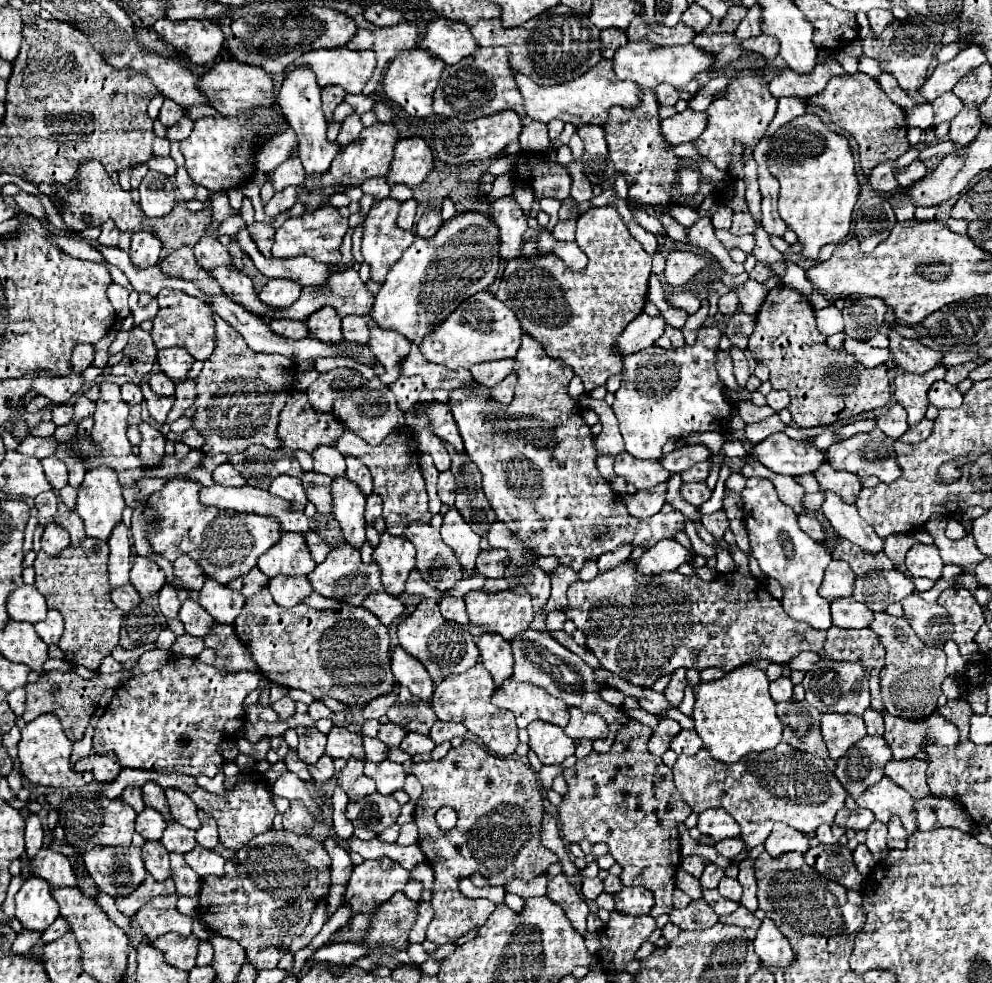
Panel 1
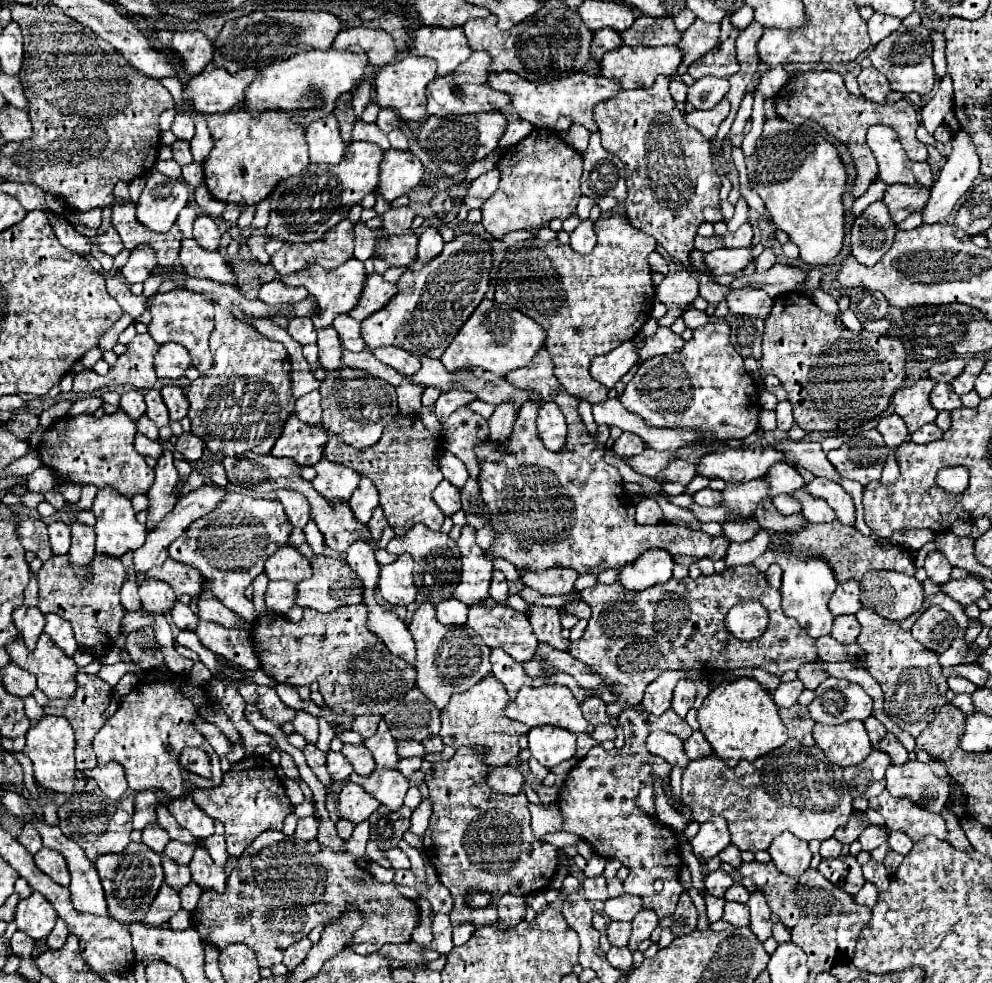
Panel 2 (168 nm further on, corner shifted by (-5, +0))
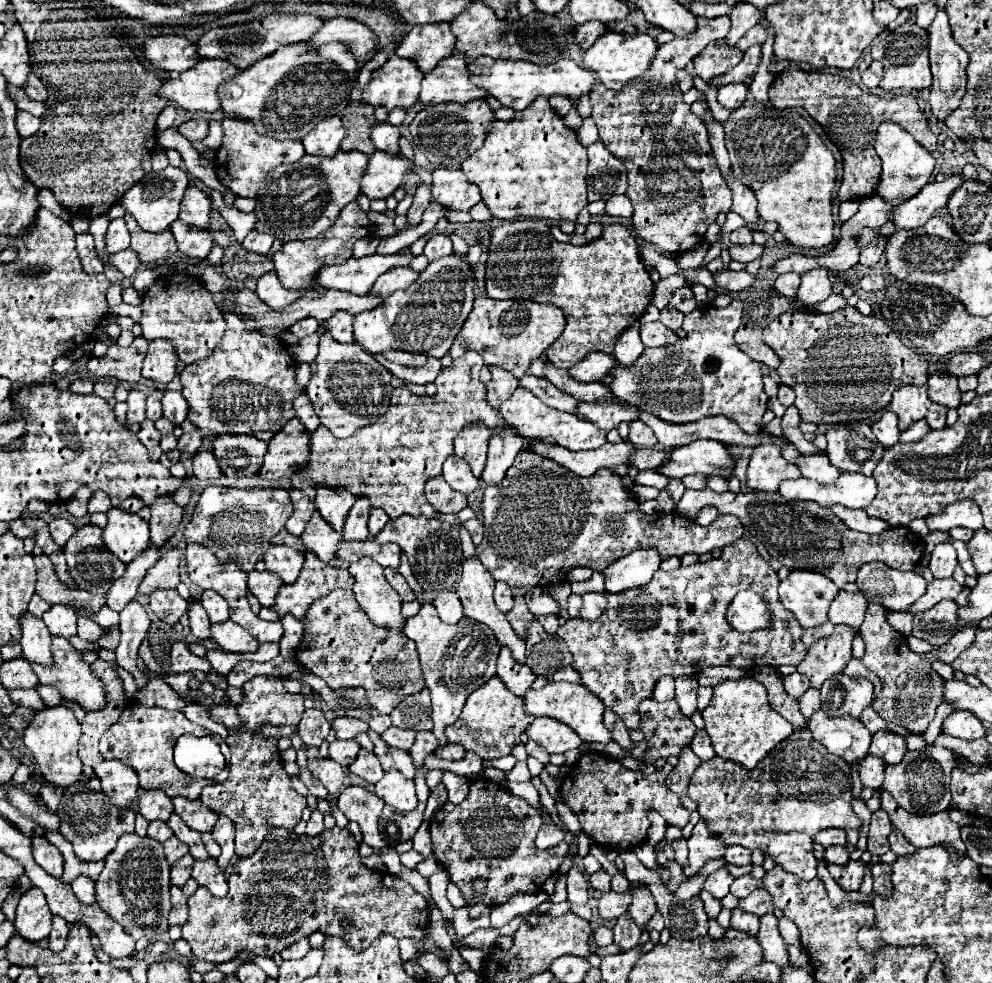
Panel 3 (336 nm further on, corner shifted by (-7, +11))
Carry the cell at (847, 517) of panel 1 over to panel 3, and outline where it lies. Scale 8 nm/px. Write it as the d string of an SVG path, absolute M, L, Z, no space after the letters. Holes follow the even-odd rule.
M810 454L810 456L800 456L796 466L800 468L800 474L808 480L816 480L820 484L832 484L838 476L840 470L830 466L828 458L824 454Z

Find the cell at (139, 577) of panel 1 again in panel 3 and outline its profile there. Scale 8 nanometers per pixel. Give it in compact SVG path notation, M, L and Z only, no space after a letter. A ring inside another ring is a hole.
M158 590L150 594L150 608L162 622L172 626L186 612L188 602L176 590Z

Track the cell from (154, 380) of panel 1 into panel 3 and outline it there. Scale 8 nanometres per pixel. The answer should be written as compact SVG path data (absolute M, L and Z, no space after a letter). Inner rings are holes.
M164 392L164 398L162 398L162 412L164 412L164 418L170 420L172 424L180 426L184 420L186 420L186 414L188 414L188 404L186 400L182 398L180 392Z

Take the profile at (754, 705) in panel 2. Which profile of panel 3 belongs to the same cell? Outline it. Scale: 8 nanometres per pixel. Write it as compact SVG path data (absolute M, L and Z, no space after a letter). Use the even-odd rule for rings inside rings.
M754 678L724 680L714 686L712 700L702 712L702 718L716 756L738 762L746 770L752 770L776 744L780 744L780 740L786 740L794 732L794 726L790 726L788 720L772 710L772 706L768 704L766 688Z

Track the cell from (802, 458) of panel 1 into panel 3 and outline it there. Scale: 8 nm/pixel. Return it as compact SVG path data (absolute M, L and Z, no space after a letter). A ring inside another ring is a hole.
M698 440L670 450L670 460L656 472L668 478L684 478L686 474L728 476L734 472L734 460L722 442Z

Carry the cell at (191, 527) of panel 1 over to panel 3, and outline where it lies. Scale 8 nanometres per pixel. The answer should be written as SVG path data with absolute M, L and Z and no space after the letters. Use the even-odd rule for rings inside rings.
M210 486L206 494L200 496L198 506L194 508L192 520L186 526L186 542L202 544L216 552L220 562L236 562L244 572L252 572L256 562L264 558L270 548L270 538L278 534L286 520L292 516L292 500L288 490L276 488L218 488ZM214 492L214 496L210 494Z

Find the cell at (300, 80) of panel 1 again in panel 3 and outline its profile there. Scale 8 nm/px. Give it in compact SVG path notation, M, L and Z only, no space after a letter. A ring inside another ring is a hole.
M338 116L326 118L314 126L314 130L302 140L306 154L312 156L334 156L340 150L340 142L346 130Z

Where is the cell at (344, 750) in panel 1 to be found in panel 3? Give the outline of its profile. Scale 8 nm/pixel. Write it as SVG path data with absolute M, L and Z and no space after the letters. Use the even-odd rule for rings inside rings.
M364 748L360 750L358 758L354 760L352 766L348 766L348 770L360 778L364 778L368 784L376 784L382 776L384 776L384 770L376 758L376 754L372 752L366 752Z

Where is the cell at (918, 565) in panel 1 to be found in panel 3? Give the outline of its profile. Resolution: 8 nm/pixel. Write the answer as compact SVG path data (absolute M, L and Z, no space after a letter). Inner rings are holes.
M944 542L944 544L938 544L932 552L932 560L928 564L930 572L934 574L934 578L952 578L954 574L954 568L958 566L958 558L956 558L956 550L952 544Z

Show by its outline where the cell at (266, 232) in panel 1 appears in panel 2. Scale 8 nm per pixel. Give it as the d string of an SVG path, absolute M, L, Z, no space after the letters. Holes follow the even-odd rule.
M258 229L258 231L254 231L252 235L250 235L250 239L248 239L248 245L250 245L250 251L252 251L252 255L254 255L254 259L256 261L260 261L260 263L270 263L270 255L266 253L266 243L268 243L268 235L264 233L264 229Z

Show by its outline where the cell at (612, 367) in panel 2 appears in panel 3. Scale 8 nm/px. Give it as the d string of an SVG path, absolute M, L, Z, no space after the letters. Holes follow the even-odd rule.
M590 352L574 368L570 368L568 374L578 382L598 382L610 372L610 368L614 368L614 364L616 364L614 356L602 352Z

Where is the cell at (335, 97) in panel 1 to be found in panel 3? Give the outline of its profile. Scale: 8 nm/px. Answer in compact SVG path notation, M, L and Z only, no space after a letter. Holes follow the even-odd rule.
M352 102L348 104L348 108L342 114L342 124L346 128L346 136L342 140L342 150L344 152L364 152L364 154L372 154L376 148L374 144L370 144L370 128L374 126L376 118L374 118L374 108L372 106L364 106L360 102Z

